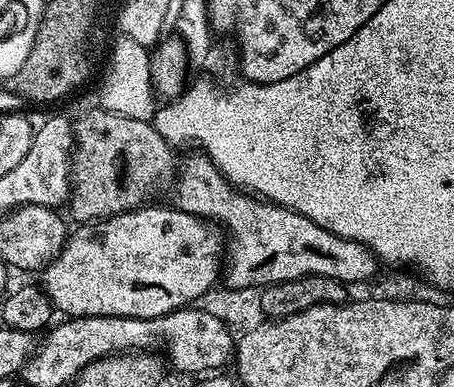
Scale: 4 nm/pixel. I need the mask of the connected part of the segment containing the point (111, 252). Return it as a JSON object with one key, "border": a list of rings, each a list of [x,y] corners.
{"border":[[[145,205],[137,207],[134,211],[123,211],[120,215],[111,215],[109,219],[98,219],[94,223],[85,223],[77,226],[68,236],[64,243],[64,248],[60,250],[60,255],[49,267],[45,267],[42,272],[42,286],[44,292],[50,297],[53,308],[57,312],[61,311],[64,317],[79,317],[89,315],[90,317],[126,317],[127,319],[153,319],[169,315],[175,311],[180,311],[183,307],[195,304],[196,299],[200,299],[212,286],[216,279],[222,275],[222,260],[226,254],[226,239],[219,226],[213,225],[207,219],[199,219],[197,215],[191,215],[185,211],[180,211],[174,205],[168,207],[156,207],[157,205]]]}

